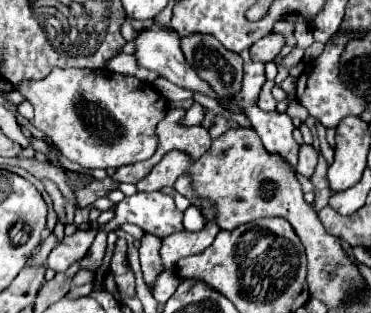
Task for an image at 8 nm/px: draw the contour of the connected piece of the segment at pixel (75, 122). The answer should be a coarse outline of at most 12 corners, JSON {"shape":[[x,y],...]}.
{"shape":[[54,68],[18,90],[84,168],[148,160],[166,100],[134,76]]}

